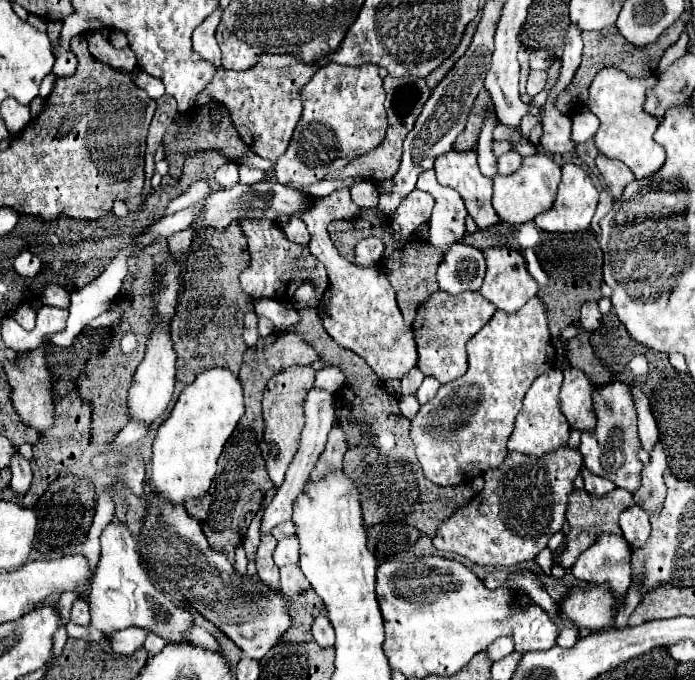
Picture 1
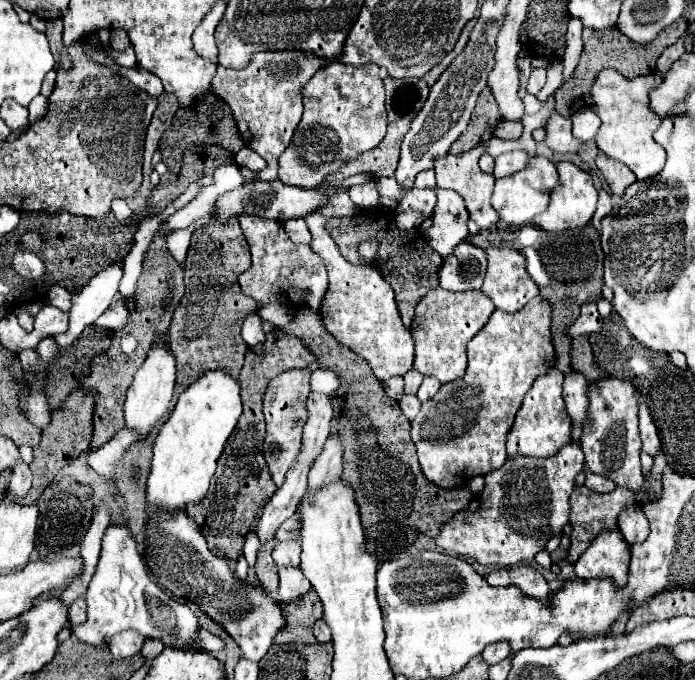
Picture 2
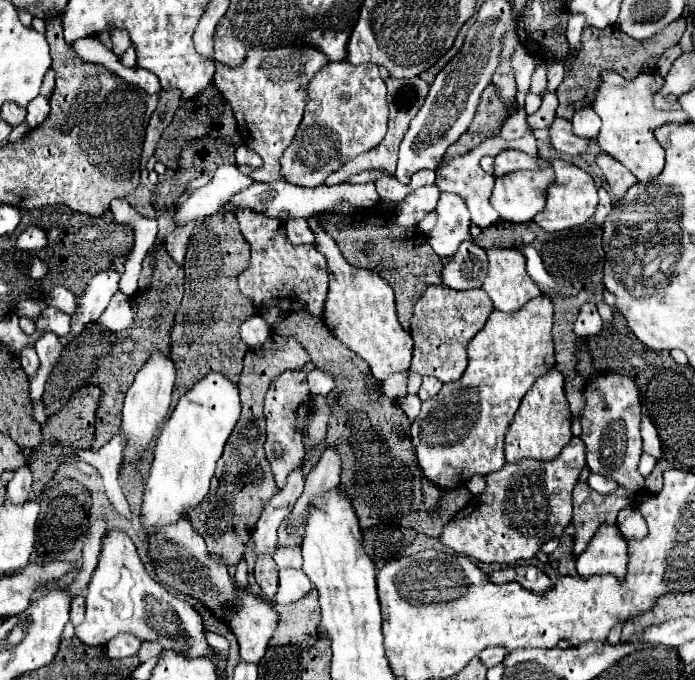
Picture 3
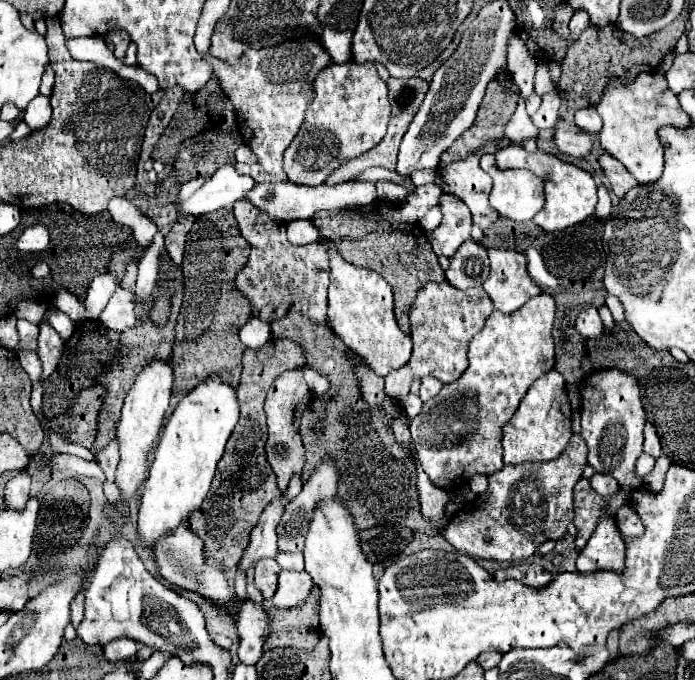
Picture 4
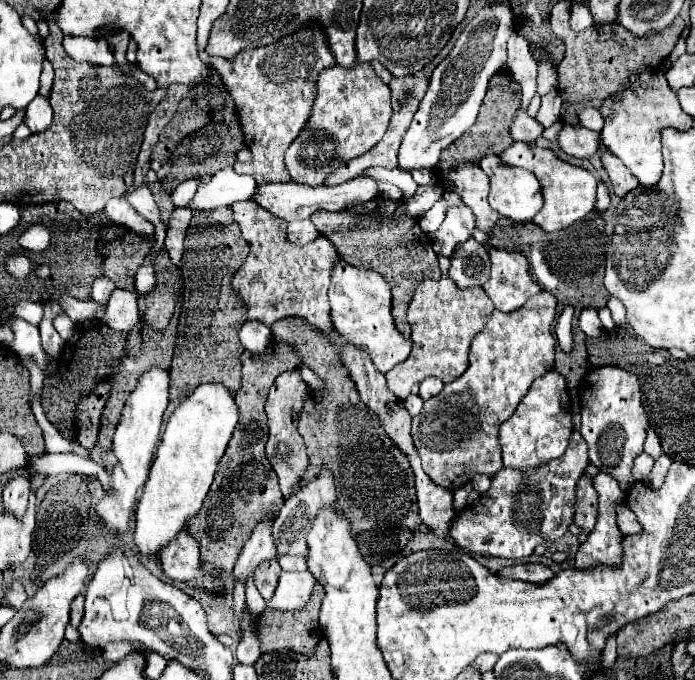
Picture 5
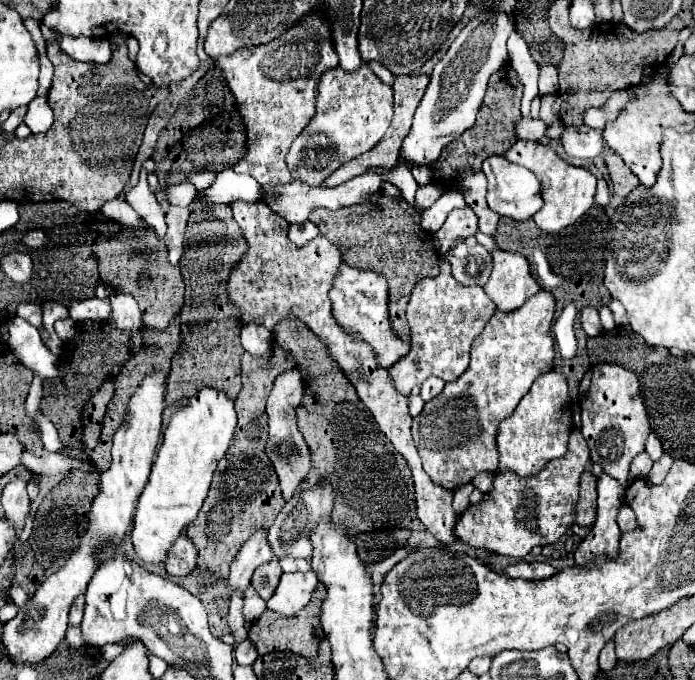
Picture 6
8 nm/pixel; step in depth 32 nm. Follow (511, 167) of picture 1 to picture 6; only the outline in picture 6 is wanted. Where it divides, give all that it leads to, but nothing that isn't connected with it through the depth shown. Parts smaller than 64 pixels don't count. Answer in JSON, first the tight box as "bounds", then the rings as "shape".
{"bounds":[504,140,596,232],"shape":[[[518,140],[504,154],[504,158],[520,166],[526,166],[538,176],[542,184],[544,206],[540,212],[534,214],[534,222],[540,226],[542,232],[560,232],[562,228],[574,224],[578,218],[582,218],[592,208],[594,194],[596,194],[596,176],[588,172],[586,168],[578,168],[578,166],[564,162],[550,146],[542,146],[530,140]]]}

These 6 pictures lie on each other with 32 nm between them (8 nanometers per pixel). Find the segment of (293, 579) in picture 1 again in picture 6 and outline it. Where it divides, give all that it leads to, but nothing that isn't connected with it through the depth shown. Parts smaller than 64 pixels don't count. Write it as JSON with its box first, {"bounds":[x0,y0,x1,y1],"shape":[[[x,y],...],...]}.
{"bounds":[268,572,318,616],"shape":[[[312,572],[282,574],[282,580],[274,596],[268,600],[268,608],[280,614],[286,614],[286,616],[296,614],[310,602],[310,596],[316,584],[318,584],[318,578]]]}

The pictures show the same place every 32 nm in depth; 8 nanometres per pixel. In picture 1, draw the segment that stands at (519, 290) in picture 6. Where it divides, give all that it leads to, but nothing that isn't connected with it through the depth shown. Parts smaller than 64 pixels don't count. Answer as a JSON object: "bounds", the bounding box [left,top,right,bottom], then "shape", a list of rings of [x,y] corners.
{"bounds":[478,246,538,312],"shape":[[[494,246],[494,248],[484,250],[484,258],[486,258],[486,276],[484,276],[484,284],[478,292],[488,302],[492,302],[496,308],[500,308],[504,312],[516,312],[526,304],[526,300],[530,300],[532,296],[538,294],[538,284],[528,274],[526,262],[520,252],[516,252],[512,248]]]}

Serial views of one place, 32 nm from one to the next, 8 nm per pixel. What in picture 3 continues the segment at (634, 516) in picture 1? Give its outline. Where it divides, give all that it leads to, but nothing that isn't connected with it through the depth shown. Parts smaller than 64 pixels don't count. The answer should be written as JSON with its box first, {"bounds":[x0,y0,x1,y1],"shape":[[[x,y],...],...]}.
{"bounds":[618,506,648,540],"shape":[[[626,506],[618,514],[618,528],[626,540],[640,540],[648,534],[646,520],[640,516],[638,506]]]}

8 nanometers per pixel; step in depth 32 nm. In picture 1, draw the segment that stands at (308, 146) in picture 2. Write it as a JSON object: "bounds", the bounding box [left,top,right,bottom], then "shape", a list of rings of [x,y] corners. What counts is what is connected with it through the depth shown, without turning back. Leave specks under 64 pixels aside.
{"bounds":[241,64,388,184],"shape":[[[328,64],[324,68],[318,68],[316,74],[310,78],[310,82],[302,88],[300,92],[302,104],[304,104],[304,112],[302,118],[292,134],[290,146],[286,150],[286,154],[282,154],[274,164],[270,160],[263,159],[256,153],[249,150],[241,158],[241,164],[250,168],[261,170],[274,170],[276,180],[280,184],[314,184],[324,180],[326,174],[340,170],[348,164],[348,160],[354,160],[370,150],[374,150],[376,146],[380,146],[380,142],[386,136],[386,128],[388,128],[388,118],[386,118],[386,108],[384,108],[384,88],[382,88],[382,78],[378,76],[378,66],[376,64],[364,64],[364,66],[340,66],[340,64]]]}

